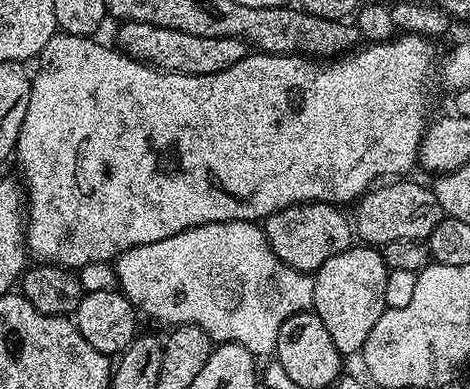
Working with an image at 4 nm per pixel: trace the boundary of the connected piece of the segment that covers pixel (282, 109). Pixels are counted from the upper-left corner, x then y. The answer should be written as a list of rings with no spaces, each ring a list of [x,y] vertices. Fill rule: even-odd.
[[[59,32],[47,45],[42,48],[40,62],[42,61],[42,70],[33,74],[30,83],[30,102],[28,103],[28,115],[24,115],[24,127],[20,127],[18,136],[18,148],[16,150],[16,161],[22,164],[22,173],[26,176],[24,180],[24,201],[28,206],[28,212],[25,214],[26,222],[26,248],[31,258],[47,265],[62,265],[65,269],[75,271],[83,269],[88,263],[107,263],[113,262],[122,256],[132,247],[140,247],[144,243],[160,243],[160,239],[168,239],[172,235],[180,235],[180,231],[188,231],[192,227],[201,225],[211,225],[217,221],[252,221],[255,223],[265,222],[276,211],[287,209],[293,205],[307,205],[313,201],[319,201],[325,205],[337,205],[346,207],[346,204],[357,202],[359,197],[371,192],[383,179],[402,179],[407,176],[406,173],[413,165],[419,164],[418,152],[422,146],[422,136],[426,134],[428,120],[426,121],[426,112],[430,109],[430,72],[434,69],[434,45],[435,42],[429,37],[403,33],[395,35],[388,41],[375,41],[367,44],[367,49],[363,47],[355,48],[353,51],[347,51],[333,59],[311,59],[305,55],[295,55],[293,53],[259,53],[251,52],[240,63],[228,67],[224,71],[216,71],[208,75],[192,75],[191,73],[168,73],[164,69],[155,69],[154,66],[146,64],[144,61],[136,61],[133,57],[127,57],[125,53],[117,48],[109,49],[106,45],[101,45],[98,39],[94,37],[81,37],[71,33]]]

